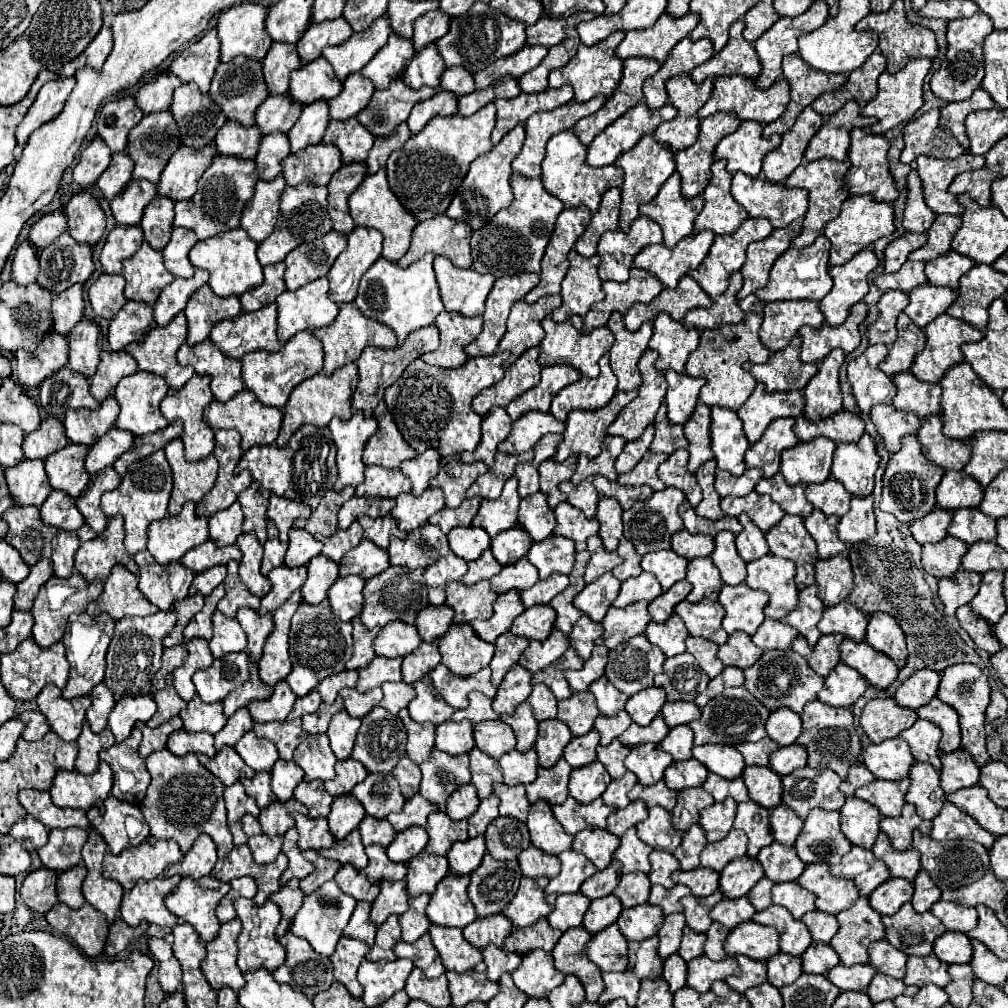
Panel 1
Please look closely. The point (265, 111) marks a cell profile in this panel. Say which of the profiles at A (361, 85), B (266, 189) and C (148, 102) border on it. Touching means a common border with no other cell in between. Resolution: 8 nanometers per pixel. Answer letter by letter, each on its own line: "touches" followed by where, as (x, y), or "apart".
A: apart
B: apart
C: apart

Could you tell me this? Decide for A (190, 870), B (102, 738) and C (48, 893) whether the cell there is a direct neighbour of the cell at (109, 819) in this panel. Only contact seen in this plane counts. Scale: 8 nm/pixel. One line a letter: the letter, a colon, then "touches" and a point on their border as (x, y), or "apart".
A: apart
B: apart
C: apart

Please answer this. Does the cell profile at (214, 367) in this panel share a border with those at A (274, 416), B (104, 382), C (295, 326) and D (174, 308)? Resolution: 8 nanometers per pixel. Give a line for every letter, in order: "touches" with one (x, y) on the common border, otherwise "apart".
A: touches (229, 399)
B: apart
C: apart
D: apart

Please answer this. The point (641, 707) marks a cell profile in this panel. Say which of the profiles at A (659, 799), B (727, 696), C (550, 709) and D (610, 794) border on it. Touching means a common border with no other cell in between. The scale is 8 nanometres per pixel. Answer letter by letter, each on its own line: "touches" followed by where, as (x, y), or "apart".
A: apart
B: apart
C: apart
D: apart

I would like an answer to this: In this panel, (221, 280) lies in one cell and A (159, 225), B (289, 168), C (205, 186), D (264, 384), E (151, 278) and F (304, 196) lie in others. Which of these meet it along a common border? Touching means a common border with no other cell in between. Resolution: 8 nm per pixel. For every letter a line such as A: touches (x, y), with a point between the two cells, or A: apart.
A: apart
B: apart
C: touches (218, 233)
D: apart
E: apart
F: touches (257, 256)

